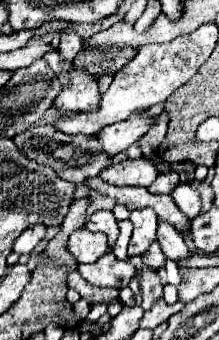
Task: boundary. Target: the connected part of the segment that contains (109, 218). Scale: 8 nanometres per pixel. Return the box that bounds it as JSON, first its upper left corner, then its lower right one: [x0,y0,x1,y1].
[86,210,118,252]

